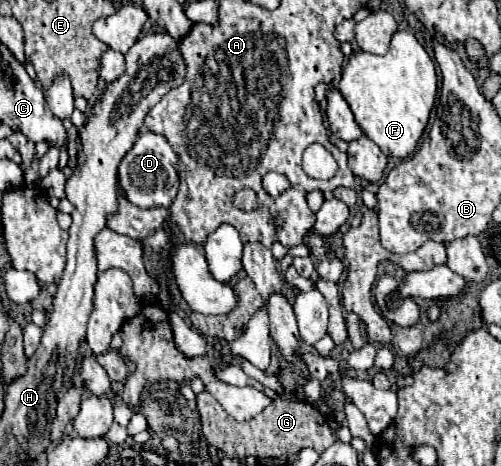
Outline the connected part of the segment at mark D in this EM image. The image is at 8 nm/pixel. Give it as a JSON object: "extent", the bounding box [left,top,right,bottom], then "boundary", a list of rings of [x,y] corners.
{"extent":[119,132,179,208],"boundary":[[[157,132],[141,134],[137,142],[133,144],[133,148],[125,154],[125,158],[119,164],[119,188],[125,190],[125,196],[135,206],[169,208],[179,188],[179,176],[177,176],[175,166],[177,166],[177,154],[173,152],[171,144],[167,142],[163,134],[157,134]]]}

